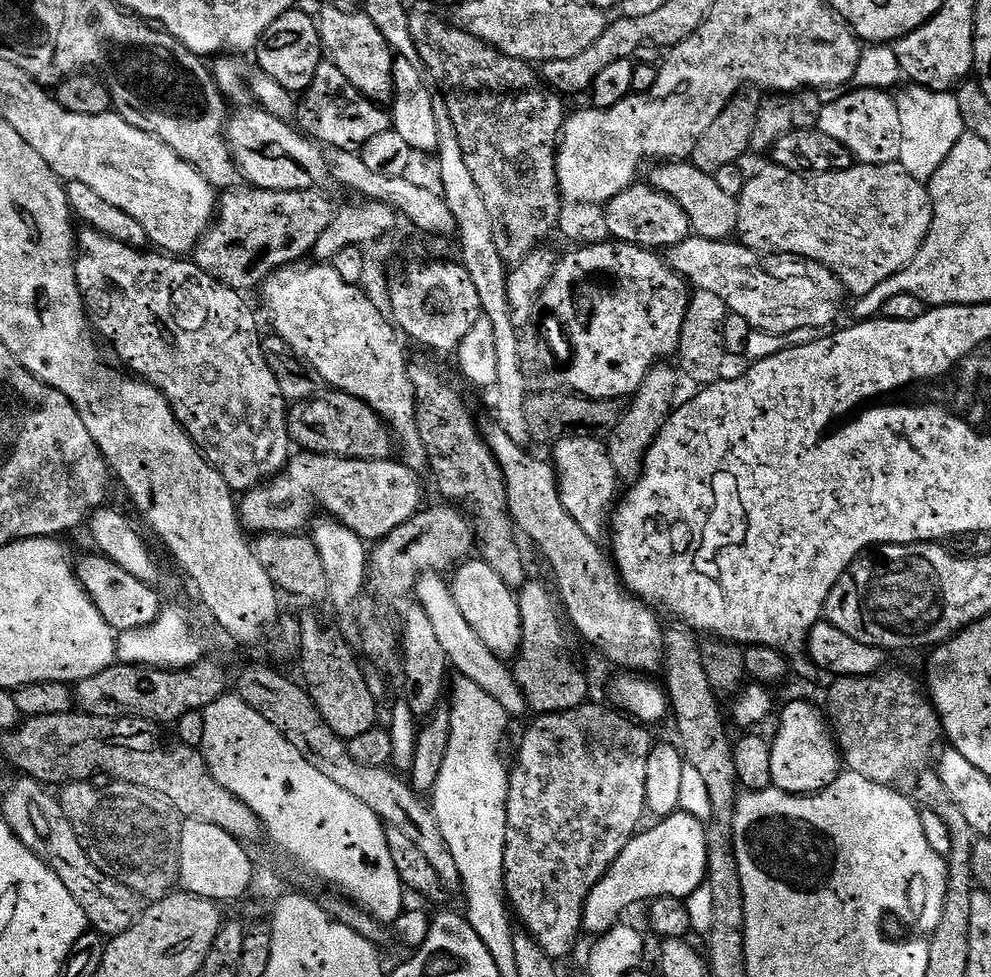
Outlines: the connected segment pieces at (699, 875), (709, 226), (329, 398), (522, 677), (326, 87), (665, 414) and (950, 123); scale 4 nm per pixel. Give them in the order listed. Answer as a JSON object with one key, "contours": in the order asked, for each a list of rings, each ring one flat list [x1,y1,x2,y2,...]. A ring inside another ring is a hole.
{"contours":[[[677,810,671,816,663,817,653,828,645,827,637,831,632,841,618,854,618,858,608,868,608,872,592,888,591,894,584,907,583,931,597,932,603,934,621,923,620,915,627,910,631,904,643,905,645,902,657,900,660,896,673,896,679,900,687,901,696,891,701,891,708,875,708,833,705,821,691,816,685,810]],[[669,160,655,165,650,177,652,187,664,192,682,210,690,222,693,233,707,240,728,240,736,228,737,197,726,194,716,183,713,173,703,172,684,160]],[[335,390,317,394,310,400,297,400,287,409,288,438,297,449,337,456,347,460,391,460,394,437,391,428,366,402]],[[529,578,518,589,516,601,522,616,522,642,514,657,514,675,524,691,527,707,531,711,533,708,536,714,577,708,589,699,588,680,568,649,566,620,553,589,549,585,547,588,540,580]],[[321,62,318,66,314,82,310,82,308,89,299,97,294,120,299,131,313,141,321,145,329,144,329,149,342,152,359,150,366,142,370,142,370,138,391,132,394,128,389,109,354,90,354,86,346,82,342,70,338,70,338,66,331,62]],[[658,363,648,371,646,378,642,378,642,384,638,386,638,390,630,398,629,404,632,405,629,408,627,405,621,411,618,422,607,433,606,443,610,462,621,481,631,481,643,469,644,459,650,450,650,446,656,441,662,426,674,411,672,399,676,396,676,376,678,377,678,372,673,365,672,369,668,364,671,363]],[[908,86,905,92,897,93,896,99,903,134,898,162,915,180,931,181,938,166,946,162,946,154,954,150,966,130,956,97,949,92,931,92,929,88]]]}

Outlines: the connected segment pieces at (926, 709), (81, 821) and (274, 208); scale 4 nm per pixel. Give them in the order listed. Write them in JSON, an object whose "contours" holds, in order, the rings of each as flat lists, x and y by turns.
{"contours":[[[887,668,869,676,841,676,833,679,833,684,828,688,826,720,847,771,862,774,862,778,870,778,879,784,896,786,899,780,906,779,908,775,911,777,925,771,931,765,928,764,931,760,933,763,934,749,942,740,942,729,940,715,926,695,921,681,919,684,910,673,900,668]],[[68,782,59,789,58,799,66,818,78,834,82,850,102,870,110,874,122,886,130,886,139,894,141,901,155,902,164,896,171,896,180,878,180,830,182,817,164,796,156,792,145,792,133,784,108,782,105,788,95,788,92,782]],[[251,186,227,189,227,191,219,197,218,211,212,223,209,224,207,232,205,232,204,235,201,236,199,242,196,243,196,247,194,249,195,264,197,264,203,272,210,274,210,278,212,280,216,280,218,283,224,284,227,288,232,288,241,294,248,294,248,291,250,291,251,288,259,289,261,285,263,285,264,281,267,280,277,268,282,268,287,265,303,261,305,257,307,257,304,255,306,255,307,252,309,255,309,253,315,249,318,238,322,238,322,234,325,232,326,226,330,226,330,222,334,215,334,203,332,204,331,198,328,197,326,193,320,191,324,190,321,190,316,186,302,190,301,192,298,190,262,190,261,188,254,188]]]}

